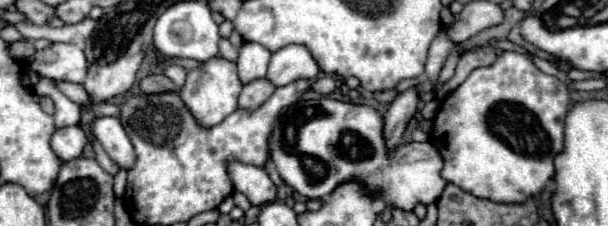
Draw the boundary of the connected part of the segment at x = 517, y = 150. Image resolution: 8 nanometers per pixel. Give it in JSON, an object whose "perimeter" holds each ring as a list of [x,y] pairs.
{"perimeter":[[[504,51],[490,67],[474,69],[468,79],[440,103],[430,143],[444,159],[442,177],[472,195],[496,203],[524,203],[540,195],[548,181],[554,179],[554,157],[564,151],[564,119],[568,109],[570,91],[560,79],[542,73],[524,55]]]}

